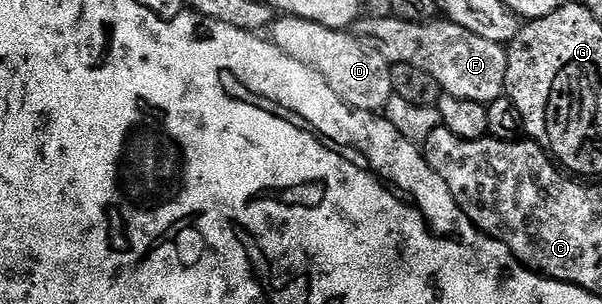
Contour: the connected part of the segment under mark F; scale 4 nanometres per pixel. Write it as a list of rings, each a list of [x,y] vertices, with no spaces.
[[[386,16],[386,18],[362,17],[355,26],[356,33],[368,45],[374,46],[390,64],[411,64],[411,68],[423,68],[423,72],[435,76],[439,80],[442,91],[451,96],[459,96],[459,100],[475,100],[491,103],[505,94],[507,80],[507,50],[500,42],[483,40],[483,36],[475,36],[475,32],[467,32],[467,28],[459,28],[459,24],[448,20],[431,22],[408,22],[402,18]]]

